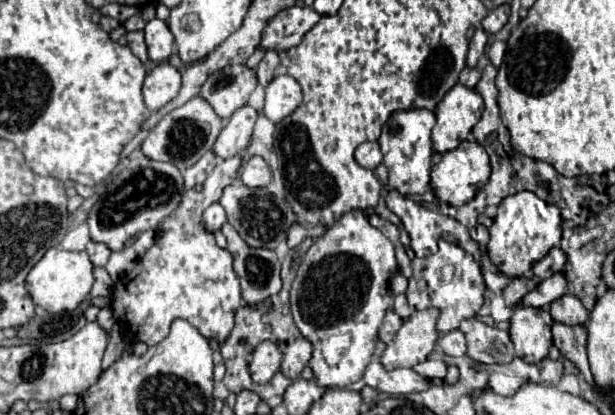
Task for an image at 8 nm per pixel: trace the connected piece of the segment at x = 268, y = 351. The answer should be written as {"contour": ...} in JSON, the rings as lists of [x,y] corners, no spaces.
{"contour":[[[262,342],[252,352],[250,360],[250,374],[256,384],[266,384],[272,380],[272,376],[280,370],[282,352],[274,342]]]}

